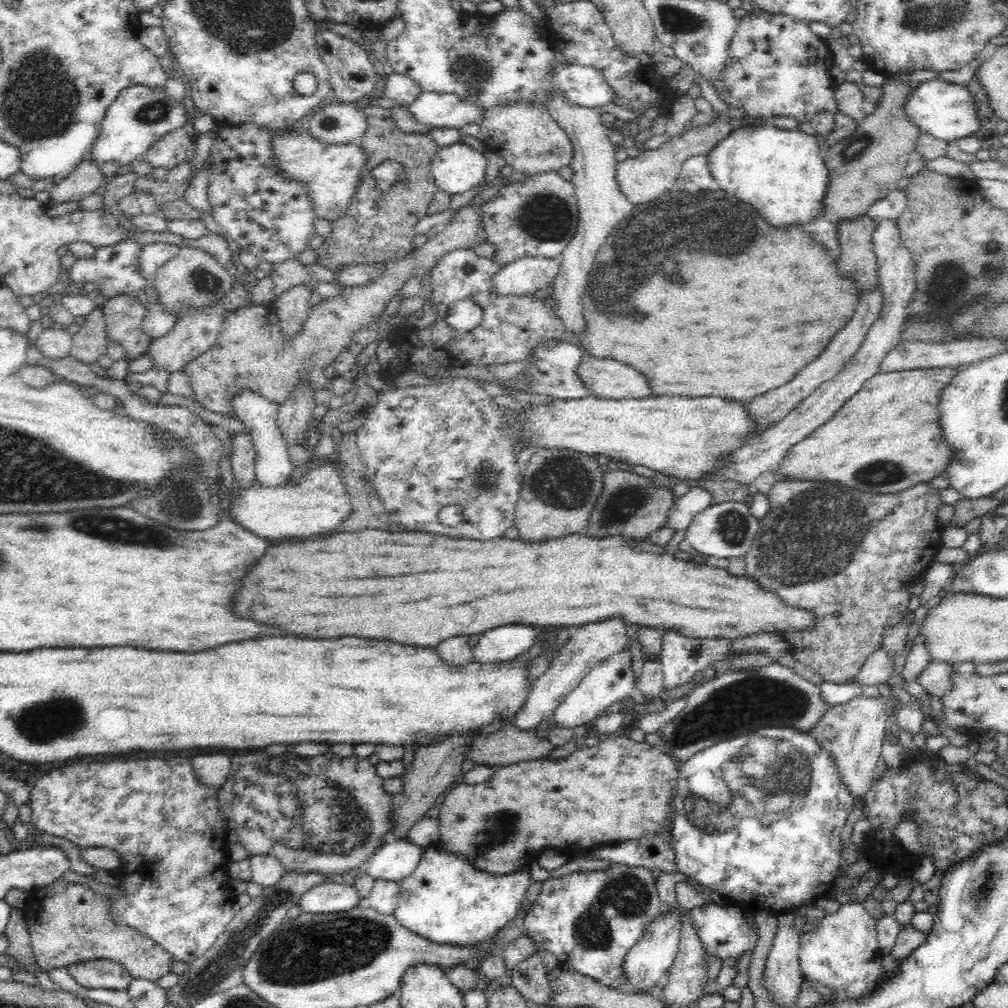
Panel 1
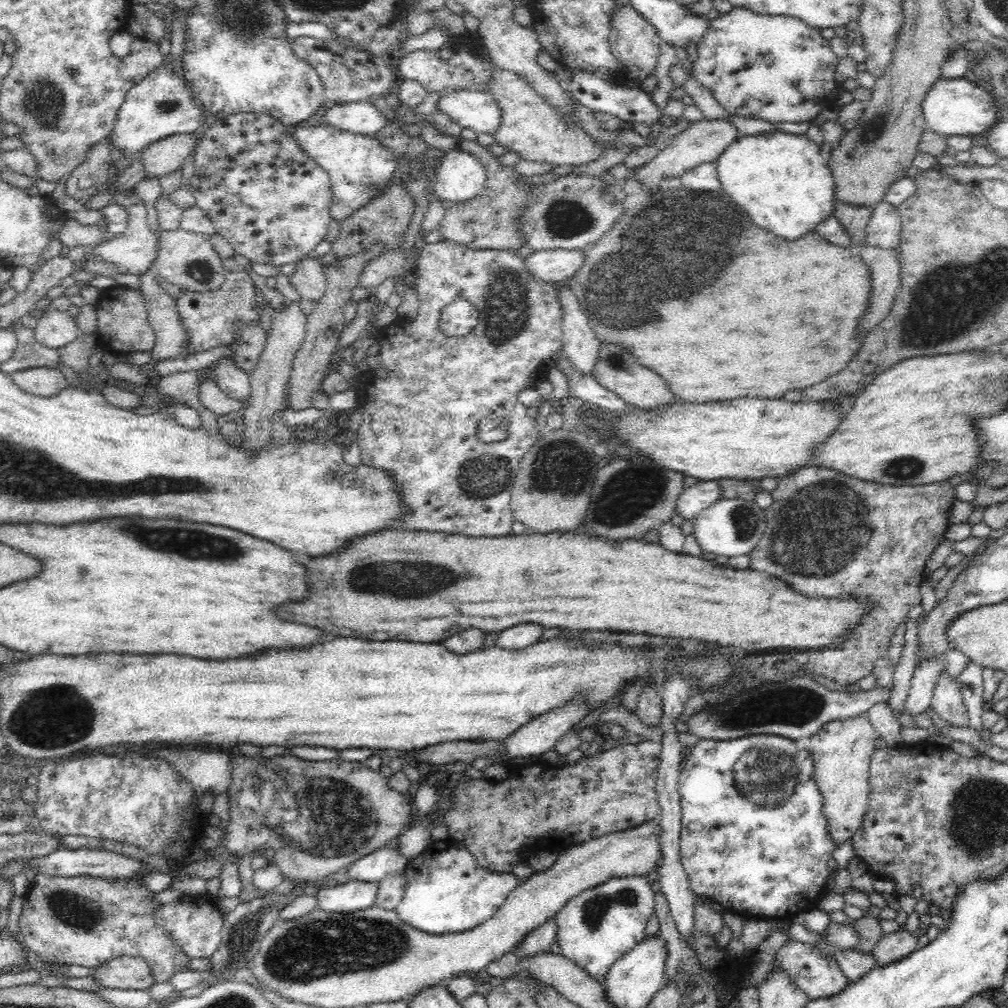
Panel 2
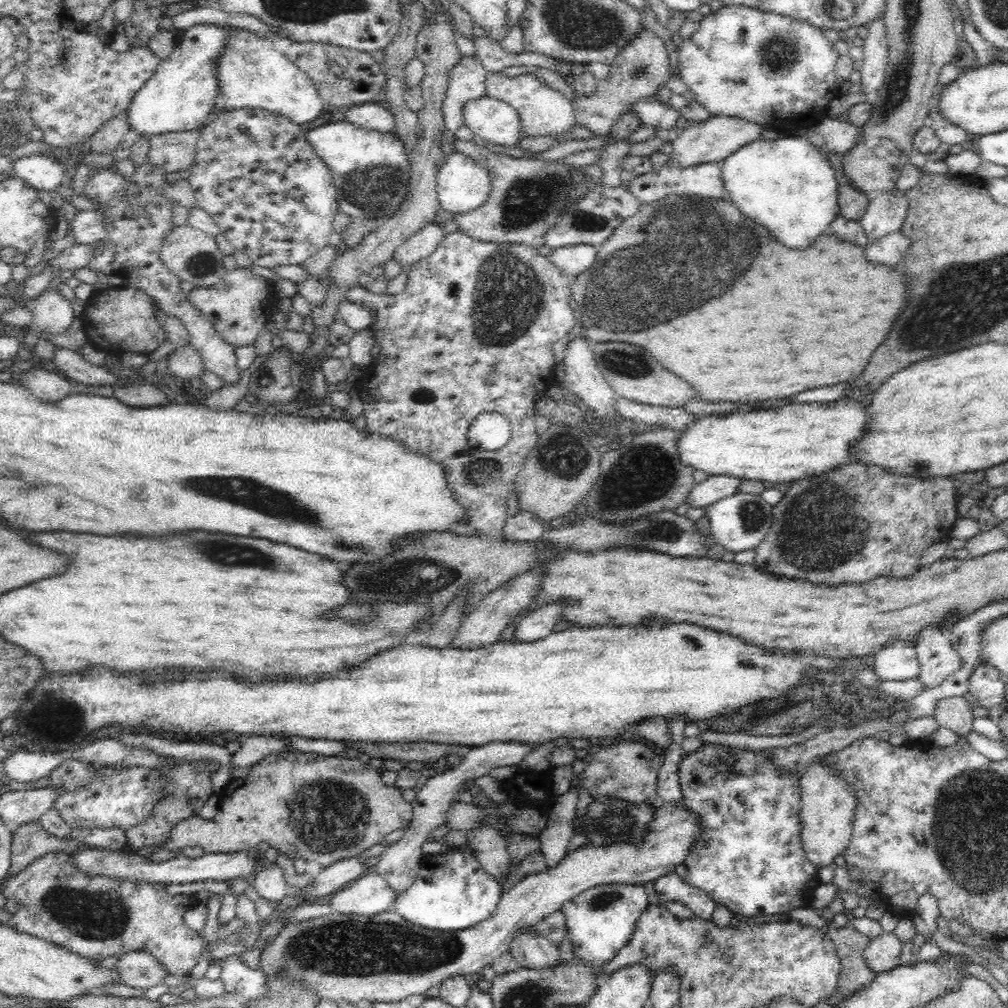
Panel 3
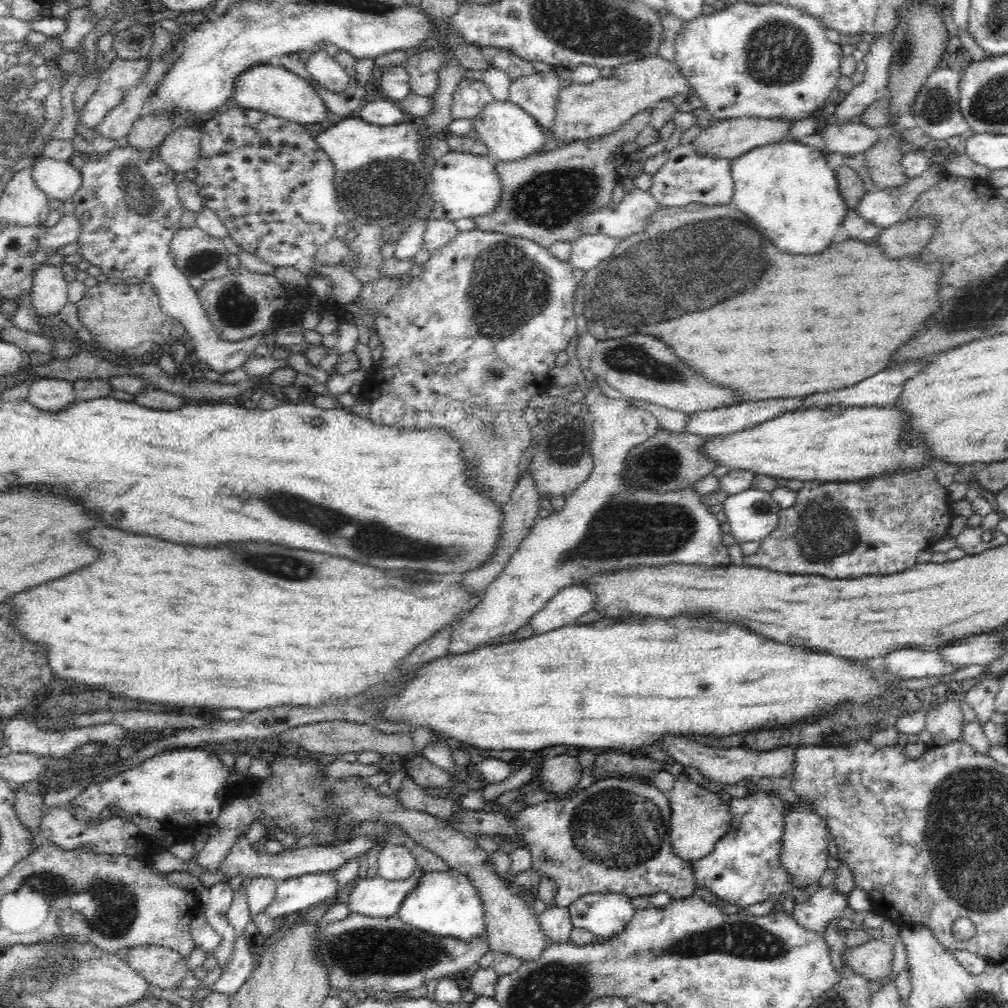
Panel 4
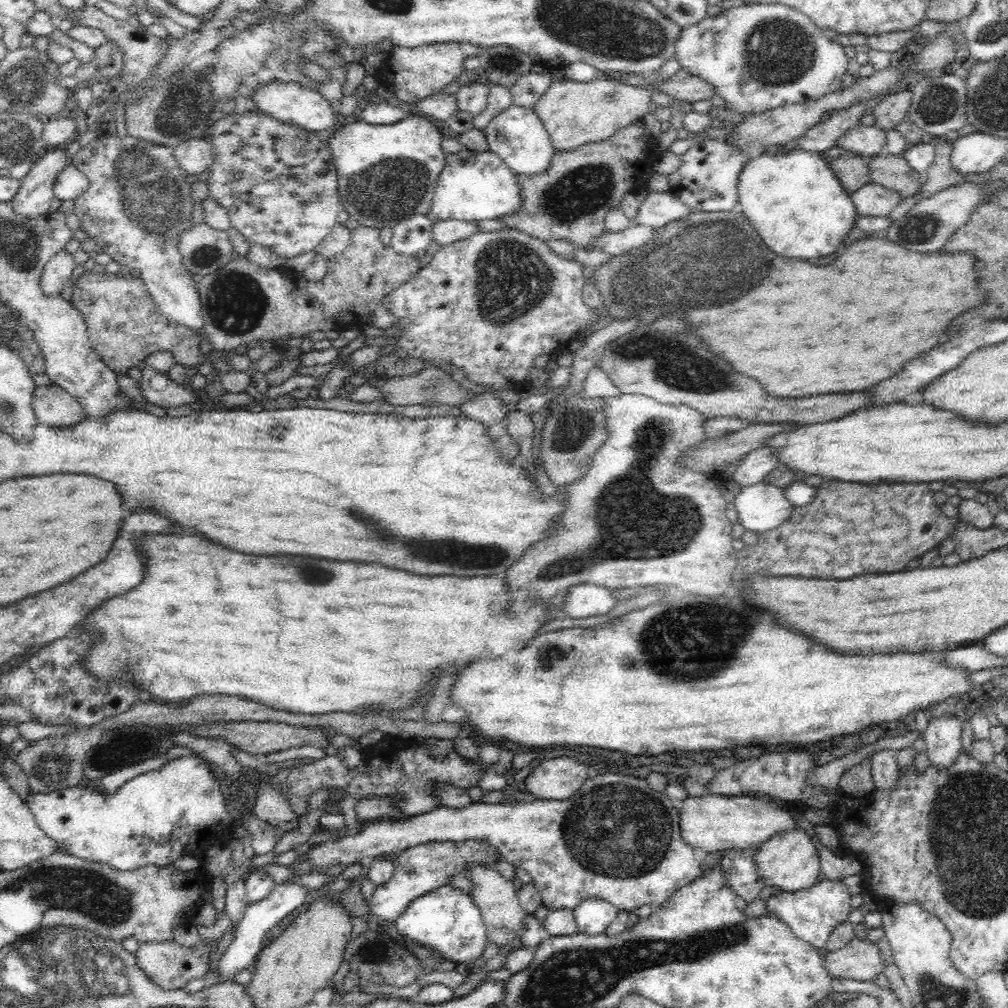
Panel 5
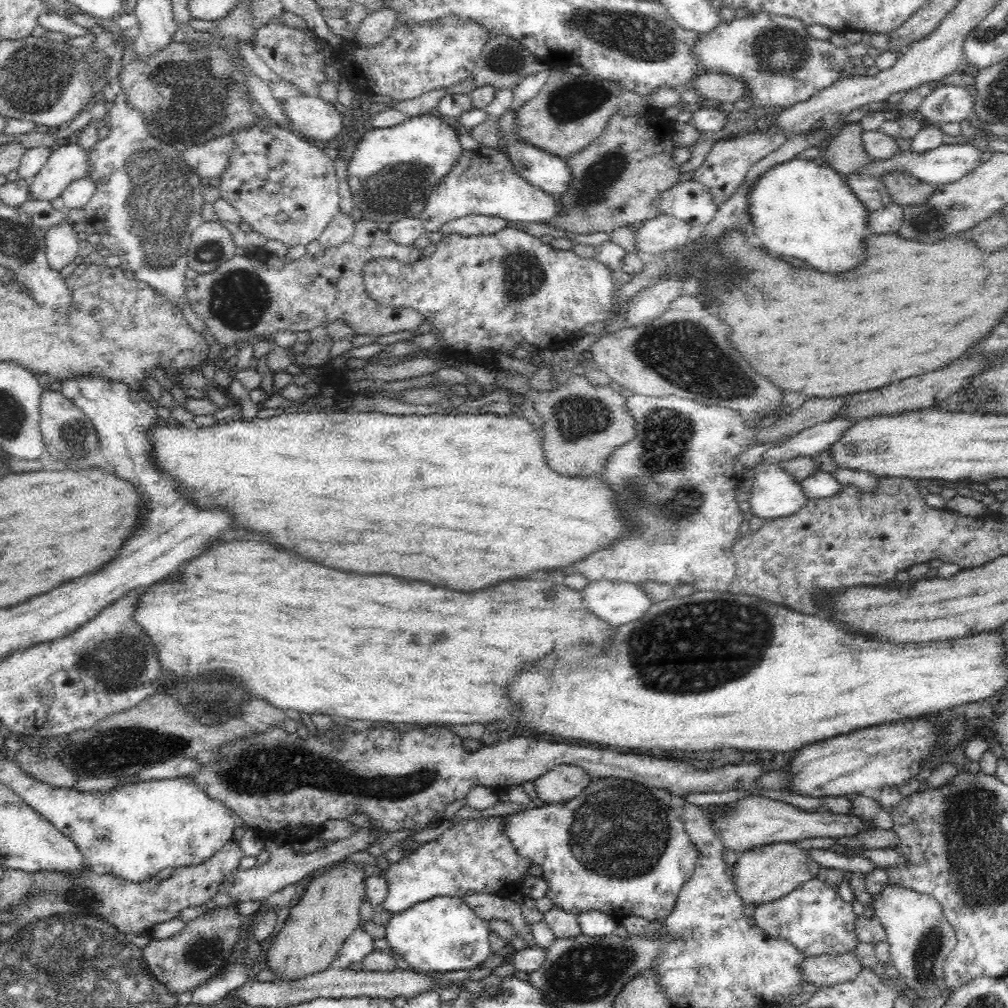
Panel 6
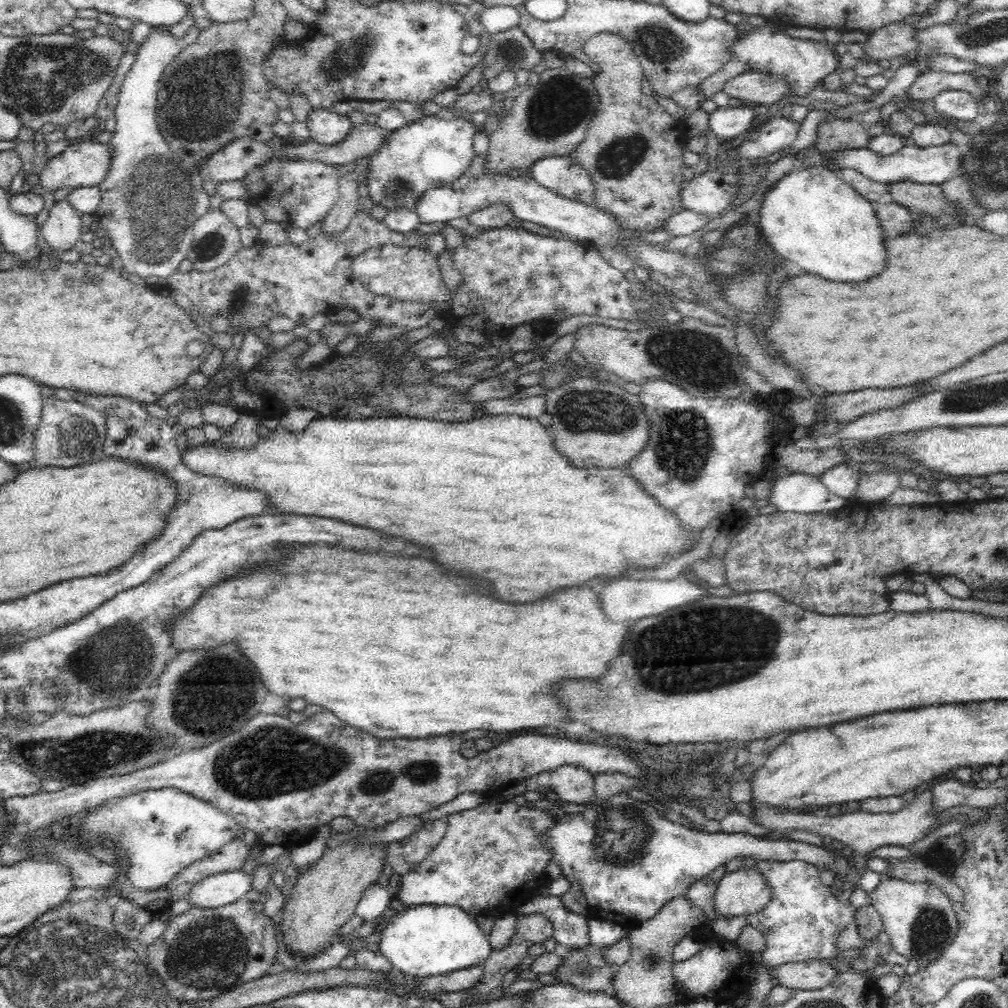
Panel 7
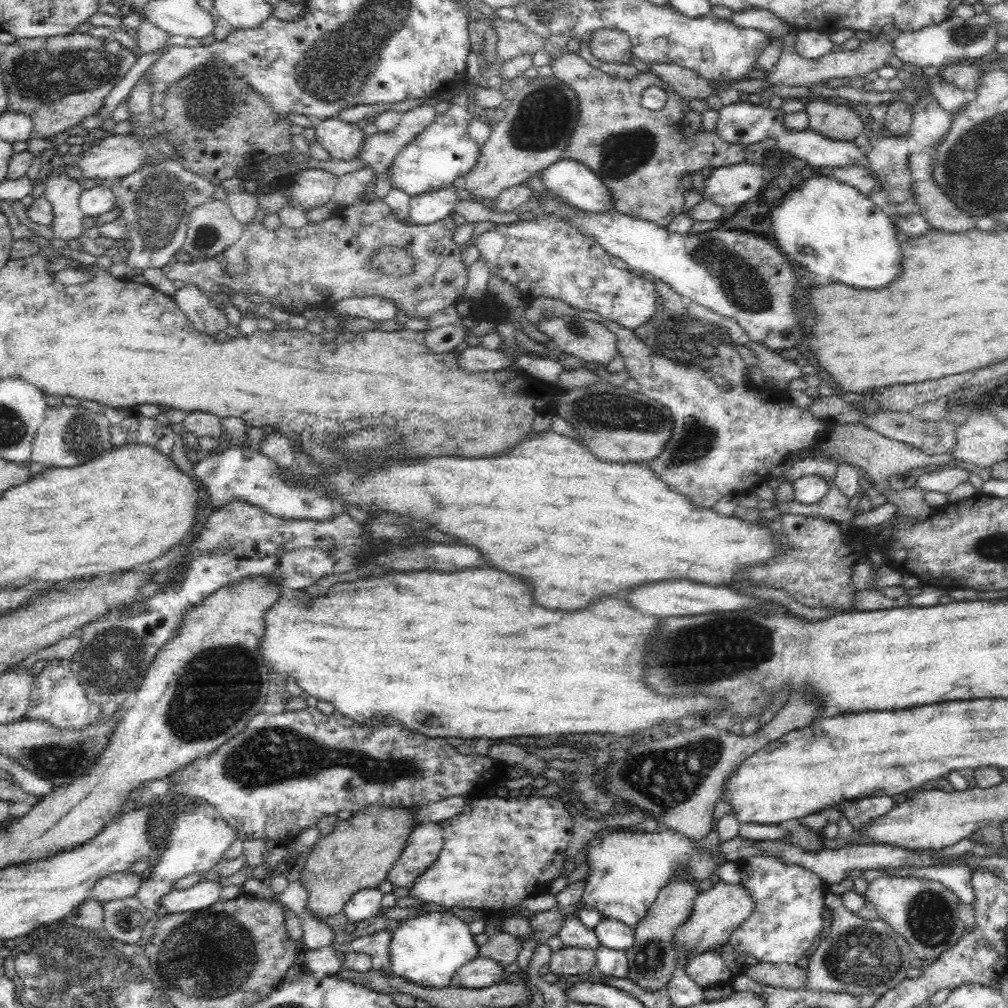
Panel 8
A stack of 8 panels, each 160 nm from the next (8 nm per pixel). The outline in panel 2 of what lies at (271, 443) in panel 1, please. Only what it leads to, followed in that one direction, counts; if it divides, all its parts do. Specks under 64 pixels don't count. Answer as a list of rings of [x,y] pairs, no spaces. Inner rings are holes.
[[[220,359],[215,362],[215,381],[220,390],[229,398],[239,400],[243,404],[243,411],[248,408],[252,398],[250,377],[234,365],[230,359]]]

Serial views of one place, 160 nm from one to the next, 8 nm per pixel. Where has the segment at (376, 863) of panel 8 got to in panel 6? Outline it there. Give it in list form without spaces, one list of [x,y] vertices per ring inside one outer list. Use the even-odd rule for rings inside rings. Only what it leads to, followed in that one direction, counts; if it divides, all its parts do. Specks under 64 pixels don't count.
[[[342,861],[328,867],[323,876],[309,881],[302,900],[290,912],[266,954],[266,969],[274,977],[272,981],[295,981],[322,972],[337,961],[344,942],[361,927],[359,909],[366,898],[364,879],[370,870],[356,863]]]

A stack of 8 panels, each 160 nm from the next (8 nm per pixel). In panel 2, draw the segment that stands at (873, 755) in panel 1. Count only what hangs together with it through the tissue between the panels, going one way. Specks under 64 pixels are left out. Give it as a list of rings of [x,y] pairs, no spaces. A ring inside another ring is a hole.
[[[860,712],[854,718],[830,720],[822,725],[822,728],[811,736],[811,747],[814,763],[813,779],[822,793],[825,805],[823,813],[828,819],[829,835],[837,846],[841,845],[846,838],[854,836],[864,813],[868,810],[869,804],[869,764],[872,754],[875,753],[876,740],[879,738],[874,726],[869,721],[867,712]]]

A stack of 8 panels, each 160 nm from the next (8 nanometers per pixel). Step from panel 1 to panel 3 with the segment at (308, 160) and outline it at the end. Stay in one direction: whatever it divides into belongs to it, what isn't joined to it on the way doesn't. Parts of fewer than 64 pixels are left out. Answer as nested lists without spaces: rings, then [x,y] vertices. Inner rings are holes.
[[[344,120],[340,122],[326,123],[310,129],[304,134],[306,141],[312,145],[312,149],[329,168],[333,183],[337,192],[337,202],[340,211],[348,214],[353,219],[358,217],[388,218],[394,215],[408,194],[410,182],[409,158],[404,153],[402,141],[392,132],[381,133],[368,130]]]

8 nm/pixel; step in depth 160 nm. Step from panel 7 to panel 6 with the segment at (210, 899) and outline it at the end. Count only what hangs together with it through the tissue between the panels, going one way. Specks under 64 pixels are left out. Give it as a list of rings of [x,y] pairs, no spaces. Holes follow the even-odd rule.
[[[363,829],[350,836],[350,838],[328,843],[325,849],[321,850],[318,848],[315,852],[298,855],[292,850],[288,842],[278,842],[276,838],[266,839],[265,848],[269,851],[269,860],[263,865],[254,866],[244,871],[236,869],[232,874],[224,878],[220,889],[238,903],[248,901],[265,902],[267,897],[282,890],[284,887],[295,882],[297,883],[305,877],[308,878],[313,874],[314,870],[317,871],[322,867],[328,868],[338,864],[343,861],[344,856],[348,856],[352,852],[364,851],[364,848],[370,842],[374,842],[374,837],[368,835],[368,832],[365,832],[365,829]]]

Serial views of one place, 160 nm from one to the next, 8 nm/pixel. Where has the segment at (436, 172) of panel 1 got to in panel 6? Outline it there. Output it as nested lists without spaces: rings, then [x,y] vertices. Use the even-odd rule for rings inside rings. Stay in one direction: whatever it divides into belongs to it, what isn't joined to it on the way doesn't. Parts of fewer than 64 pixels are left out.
[[[481,147],[463,150],[448,174],[430,194],[419,218],[427,233],[437,231],[446,222],[468,215],[486,215],[505,221],[540,222],[552,218],[560,210],[559,203],[540,187],[526,182],[512,168],[499,148]]]

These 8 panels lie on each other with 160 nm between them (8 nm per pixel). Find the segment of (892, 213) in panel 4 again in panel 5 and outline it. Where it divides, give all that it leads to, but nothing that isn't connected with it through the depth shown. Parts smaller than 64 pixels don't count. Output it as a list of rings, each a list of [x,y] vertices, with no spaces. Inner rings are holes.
[[[874,182],[865,184],[851,194],[856,214],[860,217],[888,217],[903,199],[899,191],[888,190],[885,186]]]

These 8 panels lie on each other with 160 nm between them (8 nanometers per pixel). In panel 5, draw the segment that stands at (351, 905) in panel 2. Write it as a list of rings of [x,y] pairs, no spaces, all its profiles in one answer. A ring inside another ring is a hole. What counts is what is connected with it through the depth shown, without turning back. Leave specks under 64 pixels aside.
[[[467,840],[464,842],[427,842],[409,849],[405,849],[395,860],[394,876],[388,879],[385,884],[376,886],[376,890],[366,902],[374,919],[378,921],[396,921],[400,914],[416,901],[440,886],[449,884],[449,877],[464,875],[464,862],[475,860],[481,862],[488,868],[494,868],[495,861],[494,847],[482,841]]]

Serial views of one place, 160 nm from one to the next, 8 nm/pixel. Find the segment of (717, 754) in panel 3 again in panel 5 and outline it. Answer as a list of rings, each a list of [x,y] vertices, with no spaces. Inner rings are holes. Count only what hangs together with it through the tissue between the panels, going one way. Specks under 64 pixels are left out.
[[[759,846],[744,850],[722,850],[721,861],[717,865],[722,869],[725,886],[746,904],[758,899],[760,892],[766,888],[766,881],[760,877],[755,863]]]

